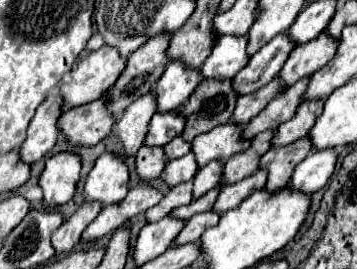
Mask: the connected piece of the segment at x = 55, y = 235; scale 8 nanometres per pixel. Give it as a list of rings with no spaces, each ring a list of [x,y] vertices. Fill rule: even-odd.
[[[84,202],[60,228],[56,228],[56,232],[52,232],[52,246],[56,248],[56,252],[70,252],[80,242],[86,226],[98,216],[100,208],[102,204]]]

